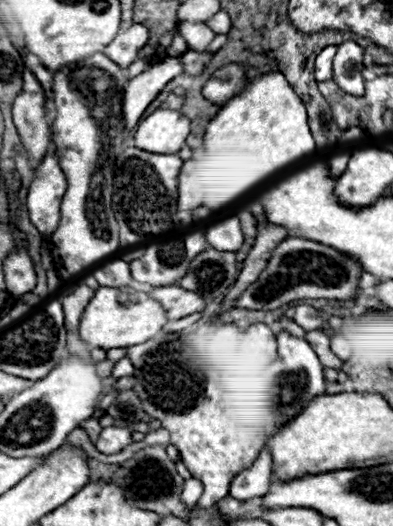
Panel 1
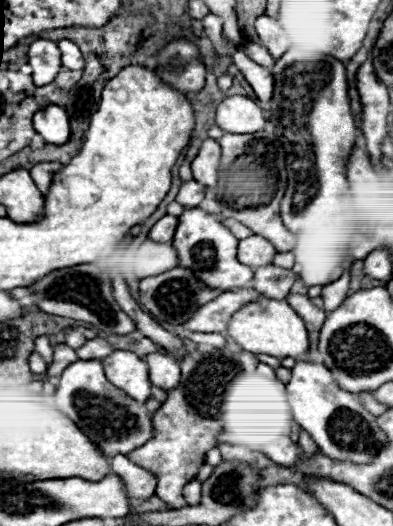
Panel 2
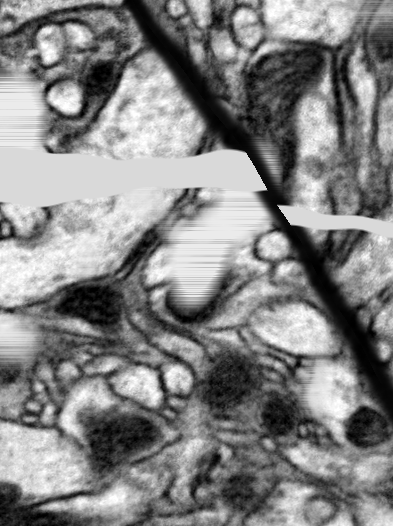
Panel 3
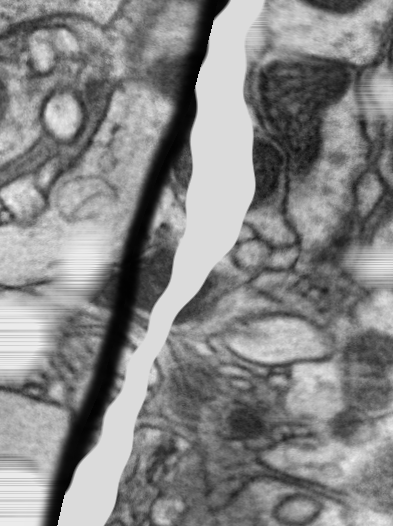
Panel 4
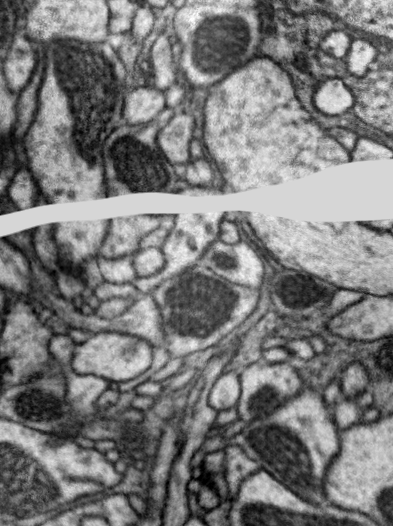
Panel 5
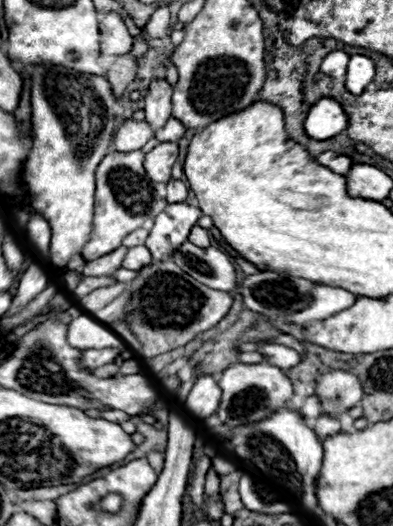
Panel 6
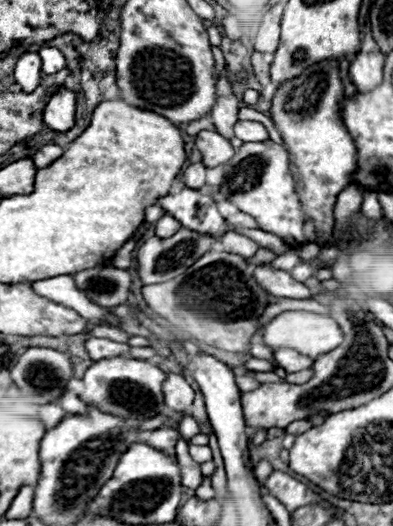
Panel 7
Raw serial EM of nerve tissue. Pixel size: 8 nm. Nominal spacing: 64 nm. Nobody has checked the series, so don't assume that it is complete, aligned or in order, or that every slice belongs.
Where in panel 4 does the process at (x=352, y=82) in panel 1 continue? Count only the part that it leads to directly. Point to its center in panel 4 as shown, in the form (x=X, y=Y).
(x=44, y=53)

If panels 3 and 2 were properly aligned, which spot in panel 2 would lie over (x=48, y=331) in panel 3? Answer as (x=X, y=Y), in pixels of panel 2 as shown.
(x=46, y=313)

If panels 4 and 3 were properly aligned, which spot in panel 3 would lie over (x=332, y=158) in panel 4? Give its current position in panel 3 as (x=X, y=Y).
(x=310, y=166)

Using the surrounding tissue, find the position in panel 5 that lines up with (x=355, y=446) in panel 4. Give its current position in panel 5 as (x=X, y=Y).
(x=47, y=456)

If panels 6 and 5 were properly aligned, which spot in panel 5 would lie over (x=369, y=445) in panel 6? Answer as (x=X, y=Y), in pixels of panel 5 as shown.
(x=388, y=441)

